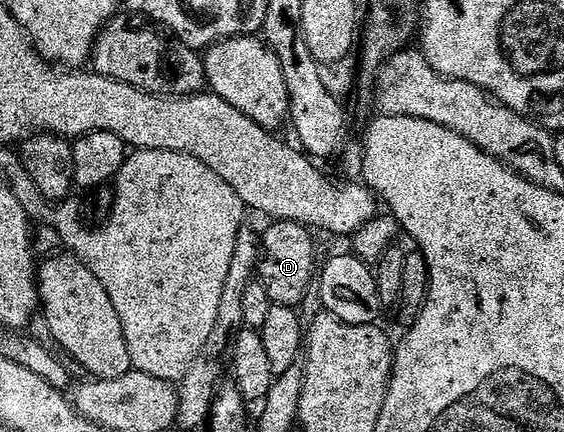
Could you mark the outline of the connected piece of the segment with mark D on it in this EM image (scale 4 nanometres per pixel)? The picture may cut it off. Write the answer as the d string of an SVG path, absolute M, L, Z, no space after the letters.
M285 219L269 222L267 225L269 227L262 231L259 282L266 285L266 293L275 306L299 308L318 279L316 243L311 235L313 232L305 224L291 223Z

